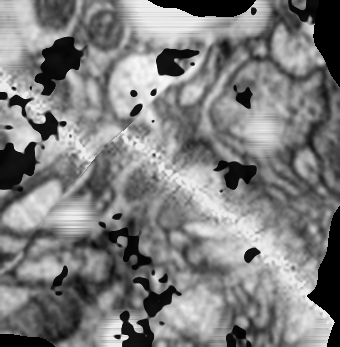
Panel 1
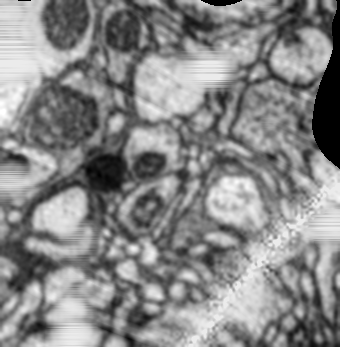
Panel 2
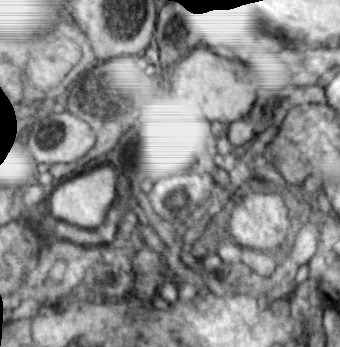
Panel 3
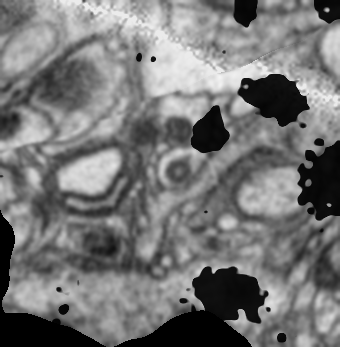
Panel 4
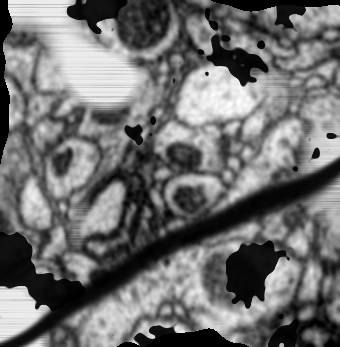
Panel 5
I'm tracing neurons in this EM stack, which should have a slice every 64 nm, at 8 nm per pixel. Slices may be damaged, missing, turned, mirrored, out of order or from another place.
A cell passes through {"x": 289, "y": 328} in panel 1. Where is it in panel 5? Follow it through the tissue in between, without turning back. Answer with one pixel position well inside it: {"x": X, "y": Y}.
{"x": 334, "y": 297}

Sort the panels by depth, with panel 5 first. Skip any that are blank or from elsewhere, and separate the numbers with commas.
5, 4, 3, 2, 1

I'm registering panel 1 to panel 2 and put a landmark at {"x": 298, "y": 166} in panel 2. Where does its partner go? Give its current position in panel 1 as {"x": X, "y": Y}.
{"x": 278, "y": 156}

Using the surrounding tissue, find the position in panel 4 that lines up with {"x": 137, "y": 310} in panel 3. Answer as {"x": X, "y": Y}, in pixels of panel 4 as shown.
{"x": 138, "y": 283}

